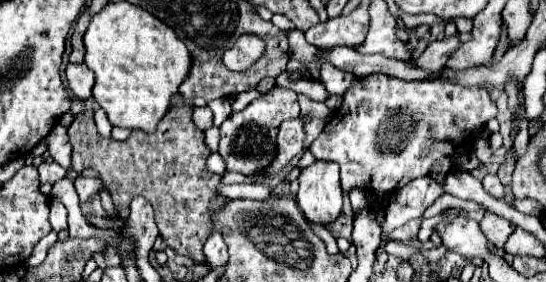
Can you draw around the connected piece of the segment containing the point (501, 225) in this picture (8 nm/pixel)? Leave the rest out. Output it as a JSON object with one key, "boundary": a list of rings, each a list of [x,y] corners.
{"boundary":[[[486,212],[484,218],[482,218],[482,222],[480,222],[480,228],[482,228],[484,236],[488,238],[488,242],[494,248],[502,250],[504,244],[506,244],[506,240],[508,240],[508,236],[516,230],[516,224],[510,222],[510,220],[506,220],[506,218],[502,218],[502,216]]]}

